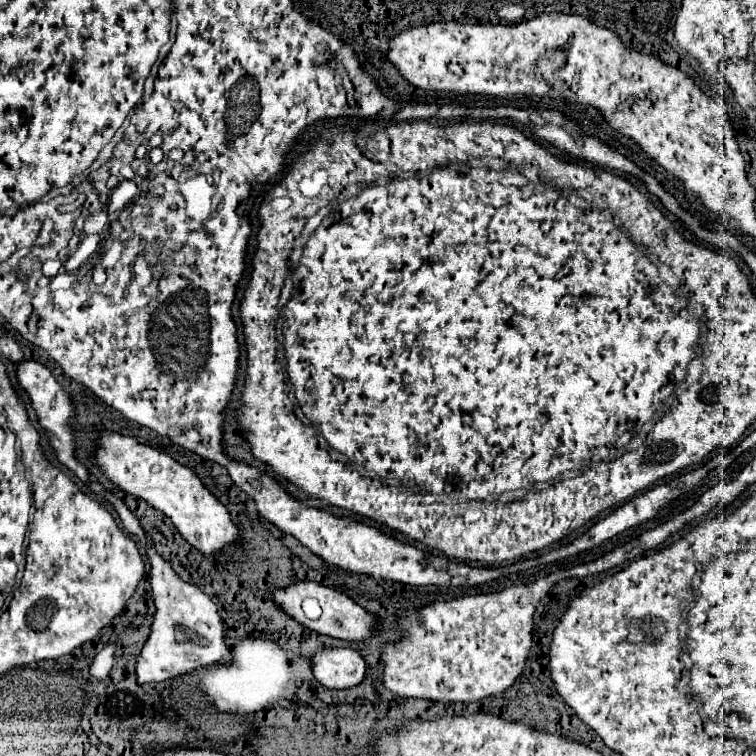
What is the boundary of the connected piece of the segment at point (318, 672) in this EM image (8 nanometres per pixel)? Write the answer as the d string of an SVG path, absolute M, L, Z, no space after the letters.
M345 647L321 649L311 657L313 675L327 689L349 689L365 679L365 659Z

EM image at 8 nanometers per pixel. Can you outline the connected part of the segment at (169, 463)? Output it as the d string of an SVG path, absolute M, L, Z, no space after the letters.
M103 433L99 437L93 461L121 491L131 493L137 499L145 499L151 507L165 513L179 529L183 539L203 555L217 555L225 547L239 543L241 531L231 521L227 507L211 491L207 491L207 487L191 469L179 465L169 455L141 445L133 437Z

